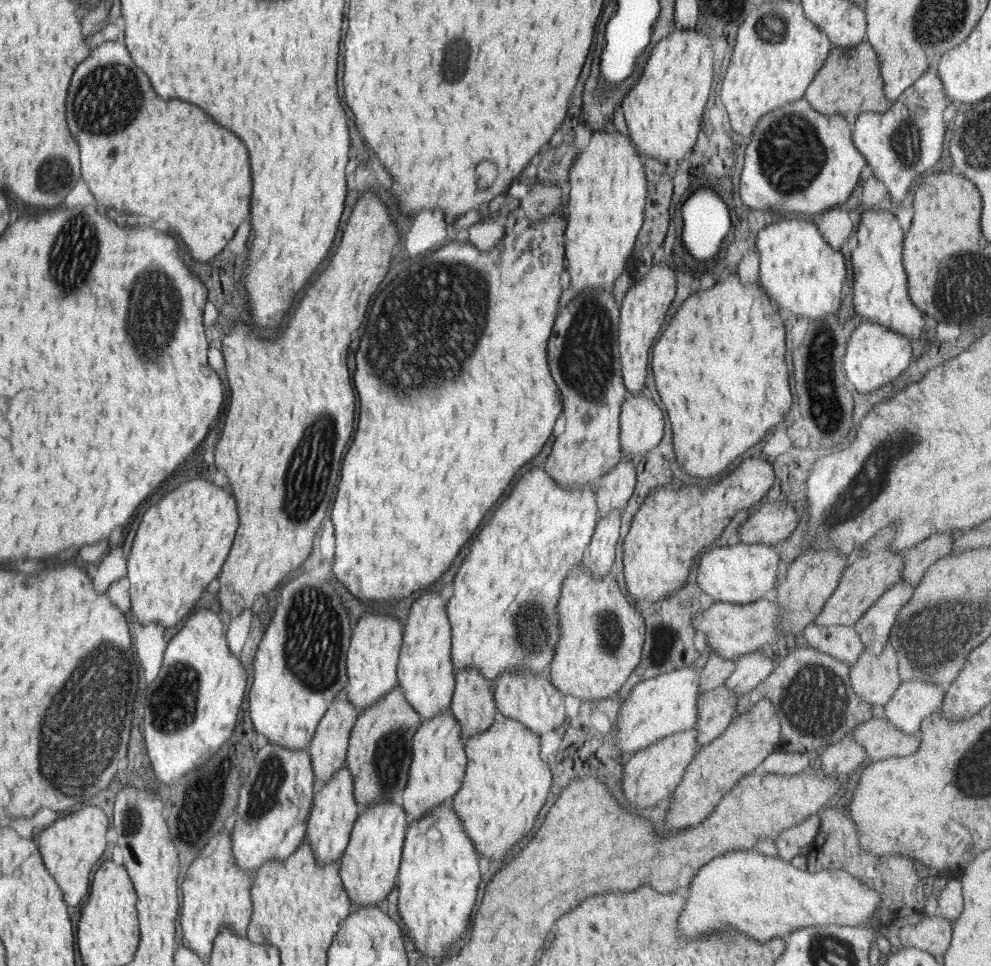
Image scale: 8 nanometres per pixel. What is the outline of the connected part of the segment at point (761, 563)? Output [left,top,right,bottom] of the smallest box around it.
[696,543,780,603]

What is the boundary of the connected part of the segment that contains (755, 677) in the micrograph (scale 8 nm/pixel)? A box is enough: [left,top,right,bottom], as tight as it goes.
[725,650,778,696]

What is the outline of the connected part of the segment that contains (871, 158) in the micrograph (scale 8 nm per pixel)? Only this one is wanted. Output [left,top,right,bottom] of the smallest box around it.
[853,65,947,203]

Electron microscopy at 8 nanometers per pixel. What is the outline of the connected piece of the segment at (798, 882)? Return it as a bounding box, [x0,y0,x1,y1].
[680,849,882,941]

